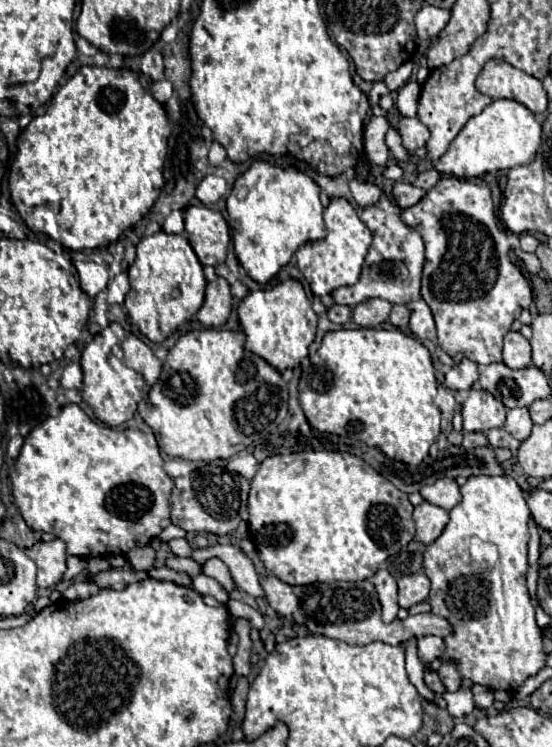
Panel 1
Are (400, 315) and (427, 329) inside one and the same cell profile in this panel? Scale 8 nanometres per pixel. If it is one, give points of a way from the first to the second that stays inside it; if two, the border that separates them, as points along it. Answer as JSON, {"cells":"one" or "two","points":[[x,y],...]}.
{"cells":"two","points":[[406,305],[408,307],[408,310],[410,310],[411,314],[409,321],[410,334]]}

